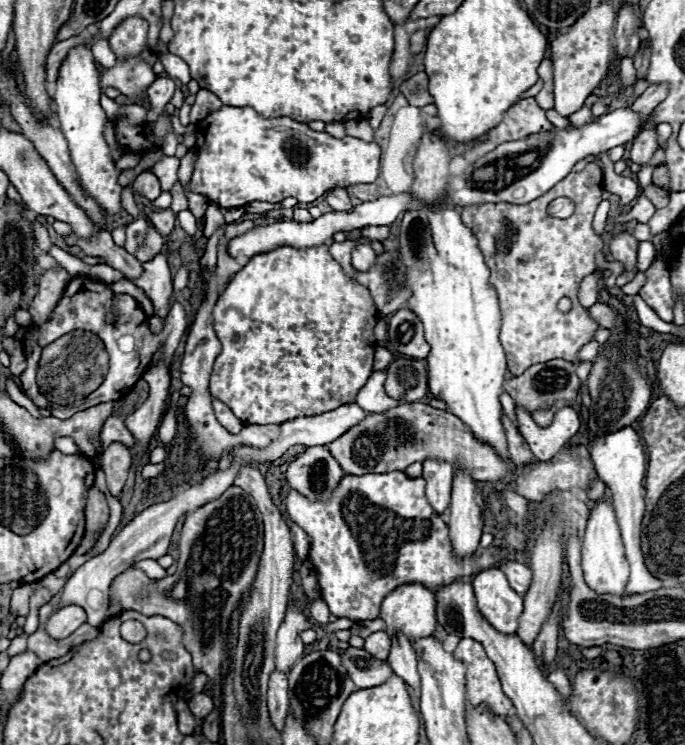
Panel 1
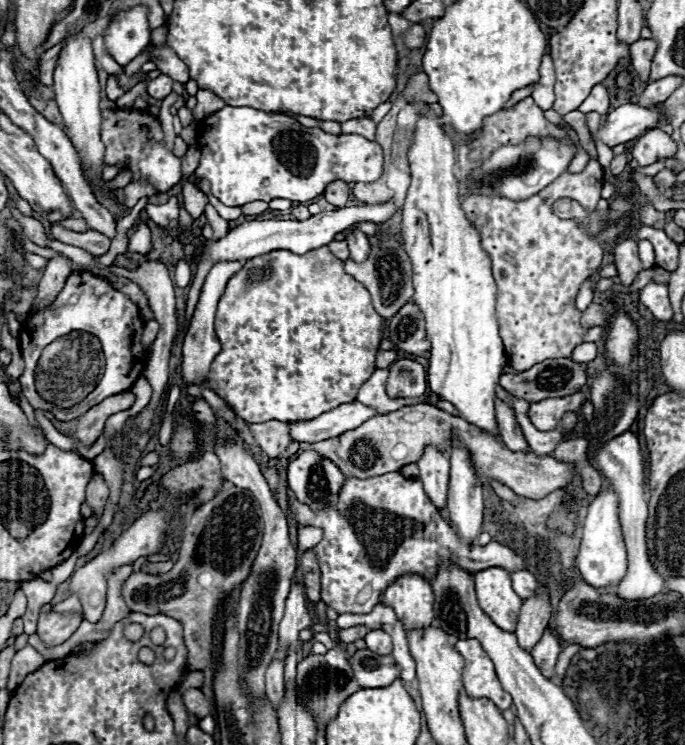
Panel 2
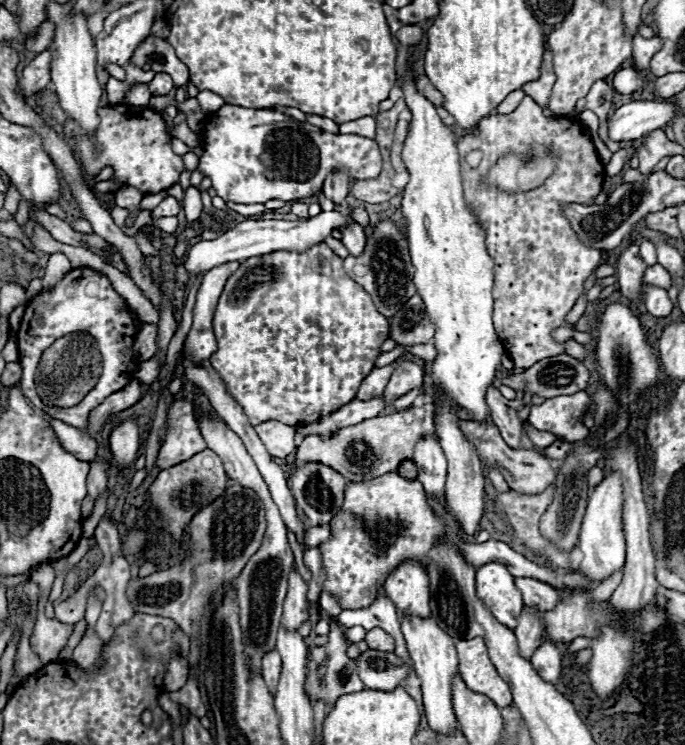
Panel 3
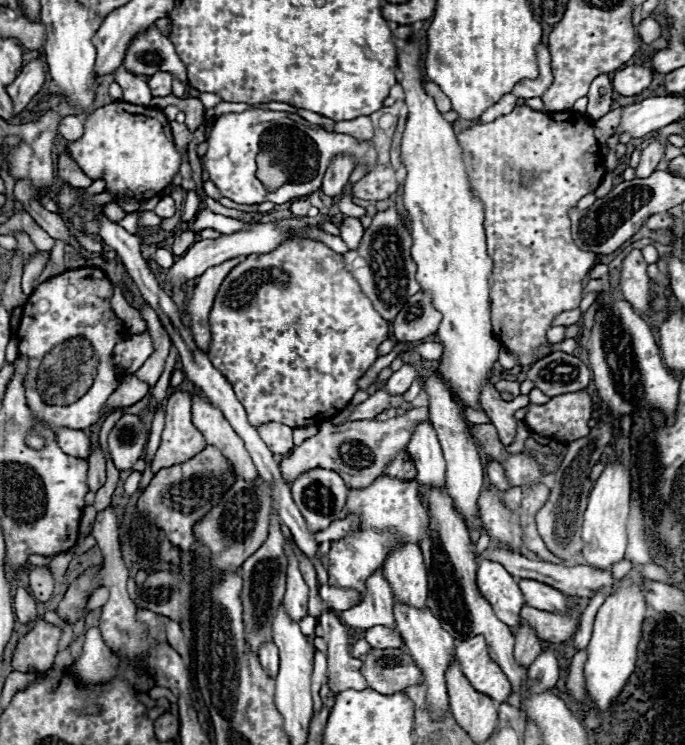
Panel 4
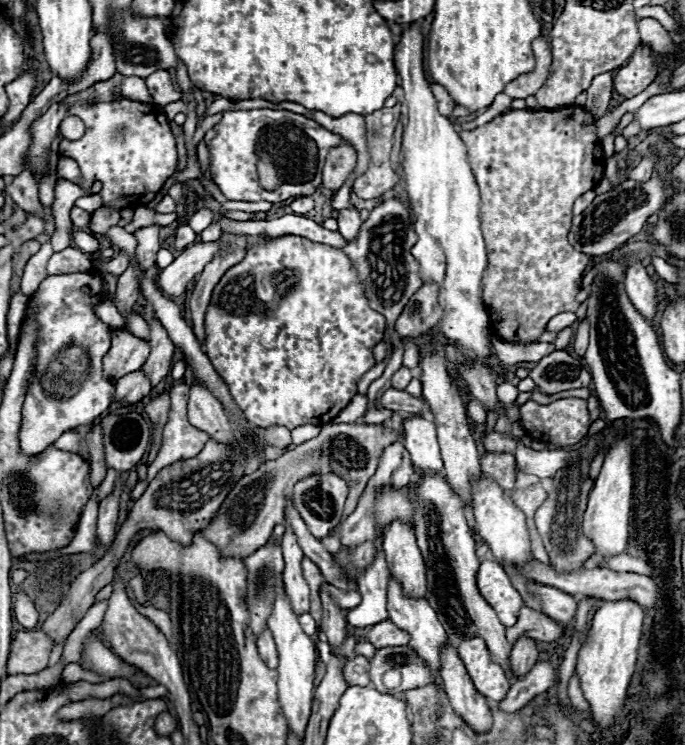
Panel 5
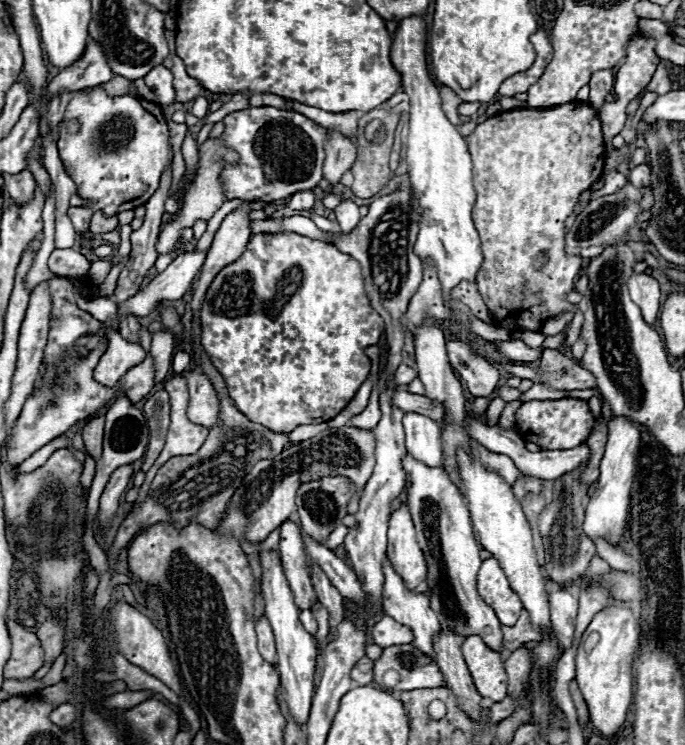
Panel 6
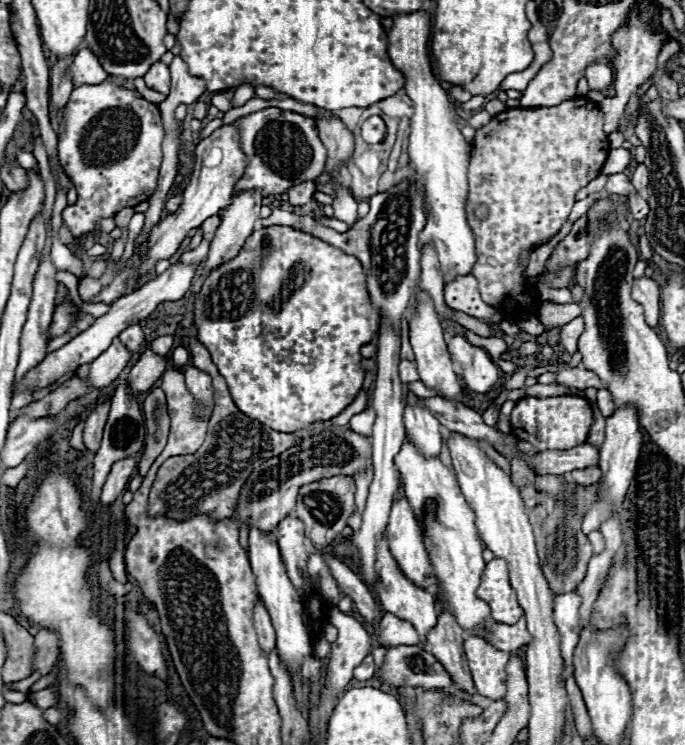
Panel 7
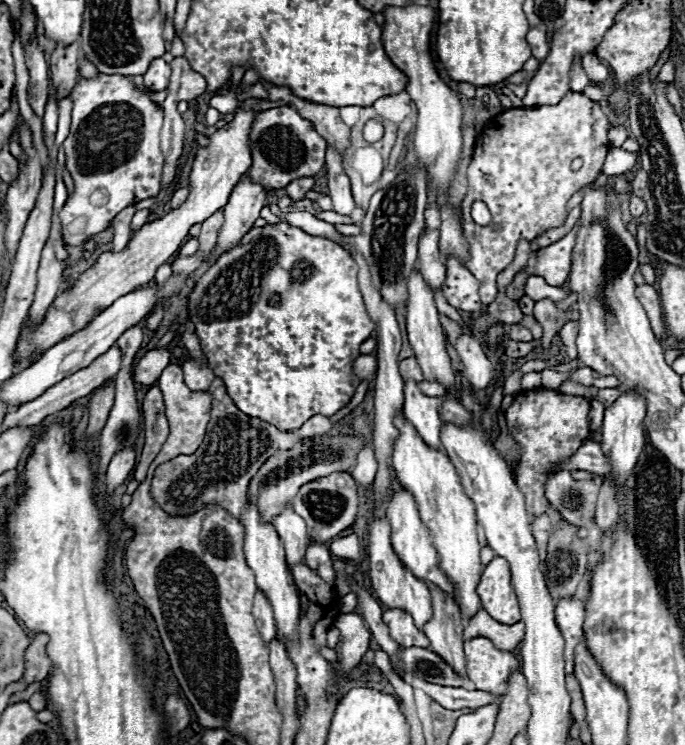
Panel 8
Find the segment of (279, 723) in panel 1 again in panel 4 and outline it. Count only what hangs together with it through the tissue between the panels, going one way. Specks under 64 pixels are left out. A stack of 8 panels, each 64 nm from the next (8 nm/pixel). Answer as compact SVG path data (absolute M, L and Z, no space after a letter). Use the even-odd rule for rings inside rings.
M274 642L262 644L262 648L258 650L258 656L260 656L260 662L262 662L264 670L270 676L276 676L278 674L278 648L276 648L276 644Z

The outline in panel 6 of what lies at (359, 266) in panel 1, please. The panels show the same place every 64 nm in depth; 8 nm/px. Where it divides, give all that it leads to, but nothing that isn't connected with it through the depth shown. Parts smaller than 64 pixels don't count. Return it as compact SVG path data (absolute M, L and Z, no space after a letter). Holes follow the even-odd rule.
M342 200L336 208L334 208L336 220L340 222L342 234L348 234L358 222L360 222L360 214L358 214L358 204L354 204L352 200Z

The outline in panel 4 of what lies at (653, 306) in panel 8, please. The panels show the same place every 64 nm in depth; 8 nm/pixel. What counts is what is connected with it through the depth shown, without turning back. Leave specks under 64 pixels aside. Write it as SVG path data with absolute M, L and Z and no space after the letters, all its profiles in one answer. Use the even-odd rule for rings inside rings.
M632 250L624 264L622 264L622 276L620 276L620 288L624 292L624 298L640 312L648 314L650 308L650 298L652 298L652 286L650 278L646 274L646 262L642 258L640 250Z

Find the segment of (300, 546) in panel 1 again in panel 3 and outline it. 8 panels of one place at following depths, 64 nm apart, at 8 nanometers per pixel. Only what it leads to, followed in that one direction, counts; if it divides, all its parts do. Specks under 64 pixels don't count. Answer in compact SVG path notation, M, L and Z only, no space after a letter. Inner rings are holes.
M318 526L318 528L308 528L306 530L306 544L308 546L318 546L328 538L328 528L326 526Z

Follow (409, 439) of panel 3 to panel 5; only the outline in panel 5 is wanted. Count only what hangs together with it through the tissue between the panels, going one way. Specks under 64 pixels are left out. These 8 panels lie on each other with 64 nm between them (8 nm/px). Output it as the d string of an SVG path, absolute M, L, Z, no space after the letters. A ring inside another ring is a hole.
M324 424L320 434L304 444L298 444L298 446L292 446L290 450L286 450L280 458L276 460L268 460L264 464L258 466L256 472L244 476L242 480L238 480L238 484L232 488L232 492L228 494L228 498L224 500L224 504L220 506L218 514L214 516L212 524L208 528L202 530L202 534L220 548L220 552L224 556L240 556L240 558L246 558L250 556L256 548L264 546L274 530L276 524L282 524L284 522L284 514L286 514L286 500L292 498L292 488L298 480L304 480L306 476L312 476L312 474L330 474L334 472L336 476L344 478L350 486L350 496L348 496L348 510L346 514L354 512L356 504L358 504L358 498L360 494L364 492L370 476L376 472L376 466L378 466L378 458L382 454L382 448L396 442L398 440L398 434L394 432L386 432L380 424Z

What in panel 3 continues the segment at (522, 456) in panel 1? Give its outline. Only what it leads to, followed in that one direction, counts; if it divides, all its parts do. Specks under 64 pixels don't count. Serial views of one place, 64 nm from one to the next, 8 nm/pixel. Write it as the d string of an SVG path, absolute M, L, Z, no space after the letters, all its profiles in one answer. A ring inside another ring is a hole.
M490 386L486 392L486 404L490 408L490 418L498 426L504 442L510 448L518 448L520 434L522 434L522 420L518 418L517 409L522 406L523 400L516 398L507 400L498 392L498 388Z

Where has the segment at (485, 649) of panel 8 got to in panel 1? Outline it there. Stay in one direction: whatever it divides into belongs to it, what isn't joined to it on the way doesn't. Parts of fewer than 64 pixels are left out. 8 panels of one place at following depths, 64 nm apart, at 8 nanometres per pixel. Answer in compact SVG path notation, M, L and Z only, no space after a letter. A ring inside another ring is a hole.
M462 638L454 656L466 662L466 696L472 706L486 704L494 714L506 716L512 710L512 700L502 692L494 662L486 656L482 644L472 638Z

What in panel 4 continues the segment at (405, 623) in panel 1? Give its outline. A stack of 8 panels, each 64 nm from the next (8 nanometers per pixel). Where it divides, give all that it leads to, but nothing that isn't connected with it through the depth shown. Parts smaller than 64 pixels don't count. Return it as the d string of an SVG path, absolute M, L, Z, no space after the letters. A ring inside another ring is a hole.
M396 544L392 546L386 562L384 576L390 582L392 594L410 606L424 608L428 596L426 568L422 552L416 544Z

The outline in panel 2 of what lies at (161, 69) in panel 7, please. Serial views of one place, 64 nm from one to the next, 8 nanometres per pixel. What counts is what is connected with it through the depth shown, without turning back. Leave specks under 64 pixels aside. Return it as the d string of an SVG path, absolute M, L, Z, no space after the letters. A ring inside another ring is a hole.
M160 74L158 78L148 82L148 94L152 98L156 98L156 100L162 100L162 98L166 98L172 92L172 84L174 84L174 80L170 76Z

